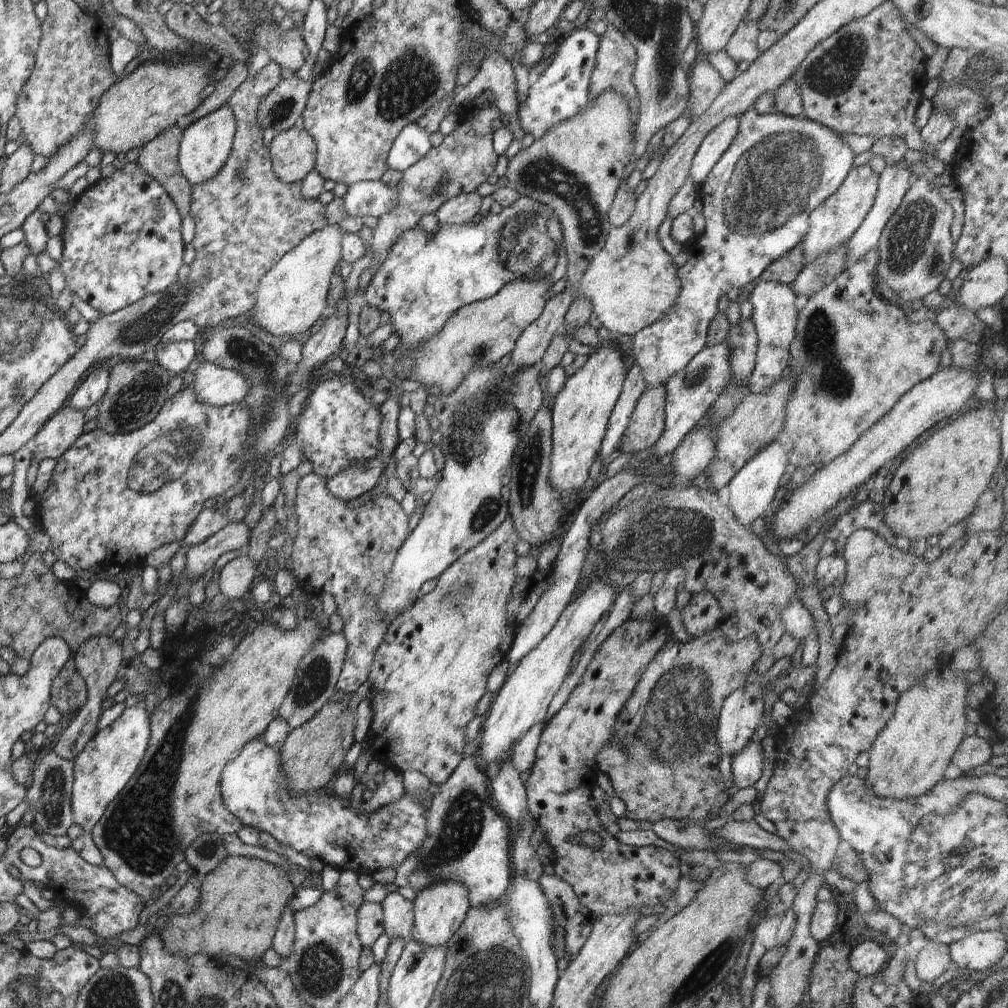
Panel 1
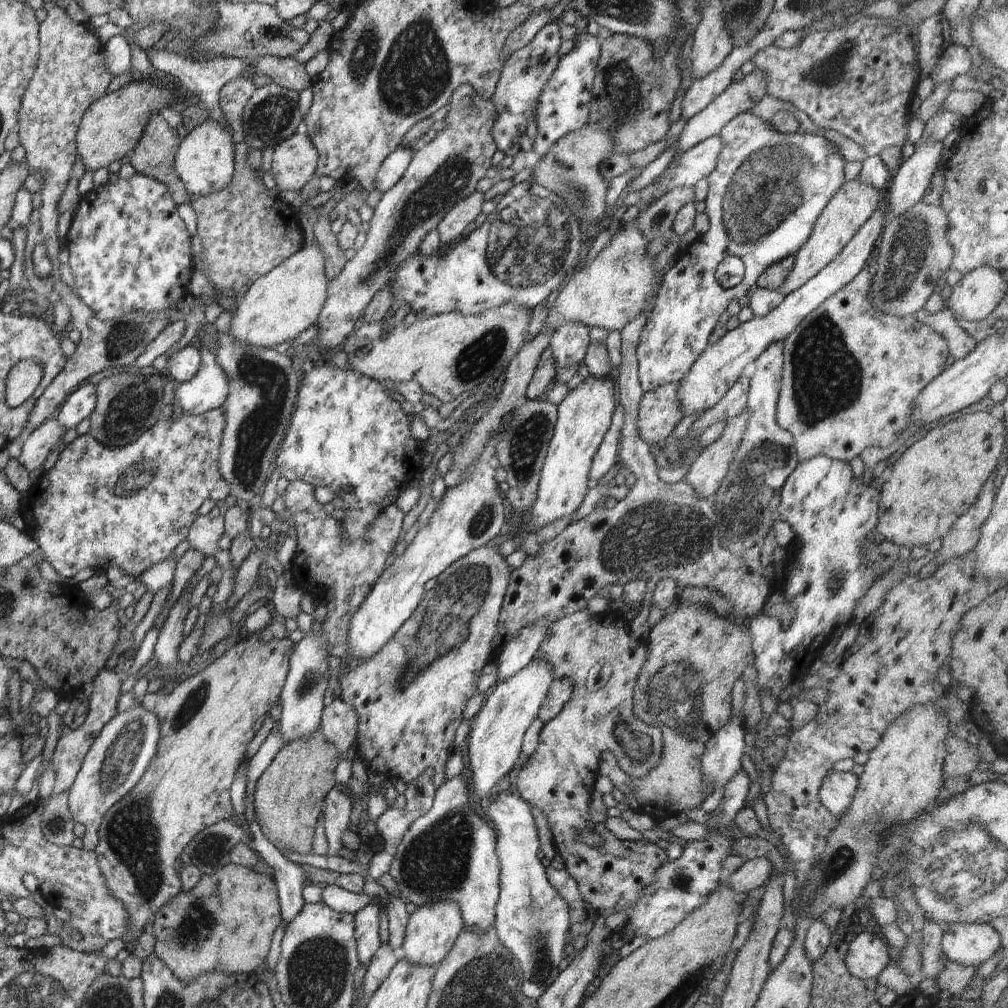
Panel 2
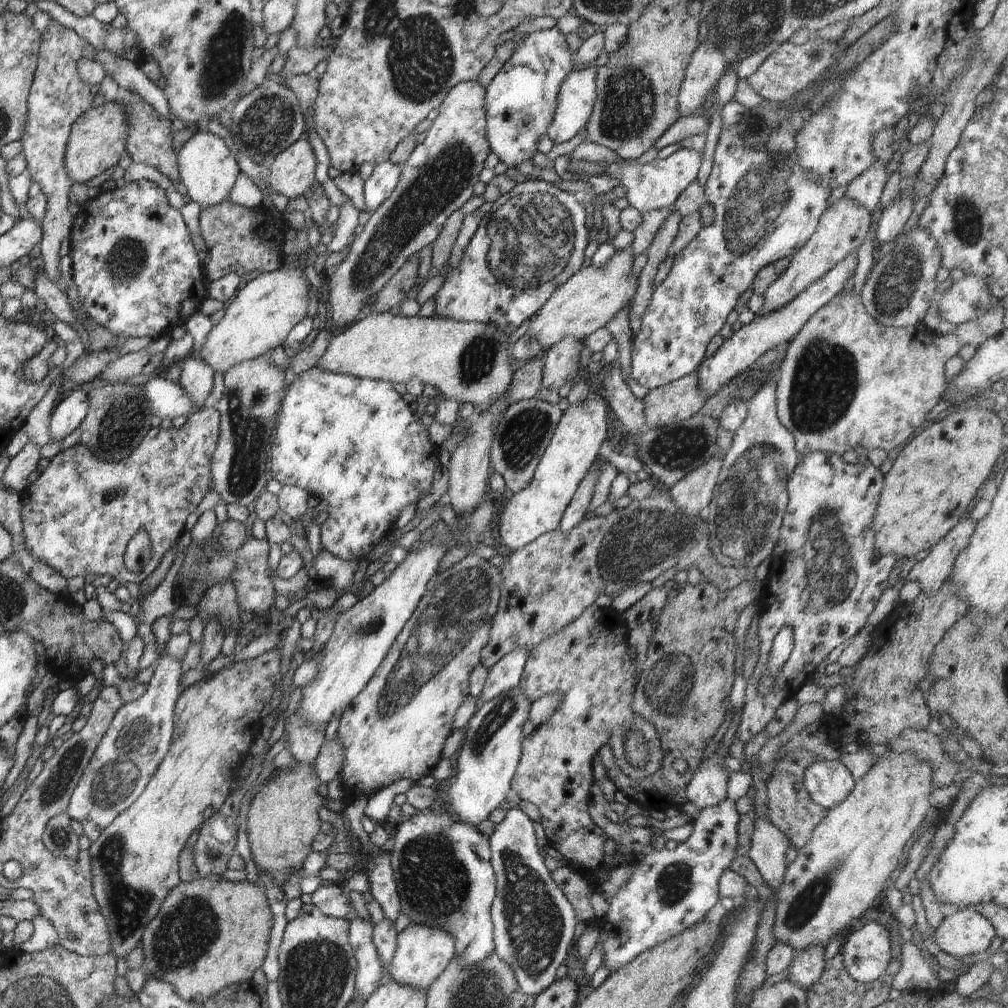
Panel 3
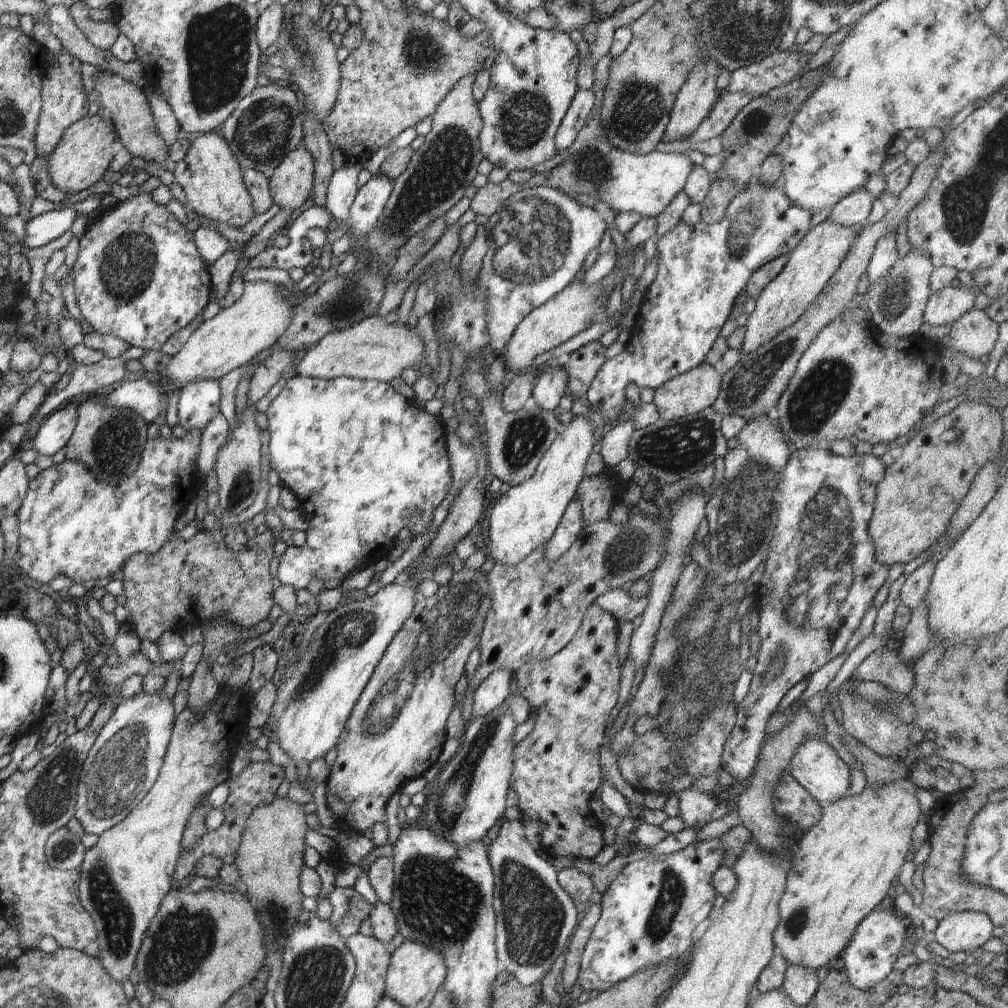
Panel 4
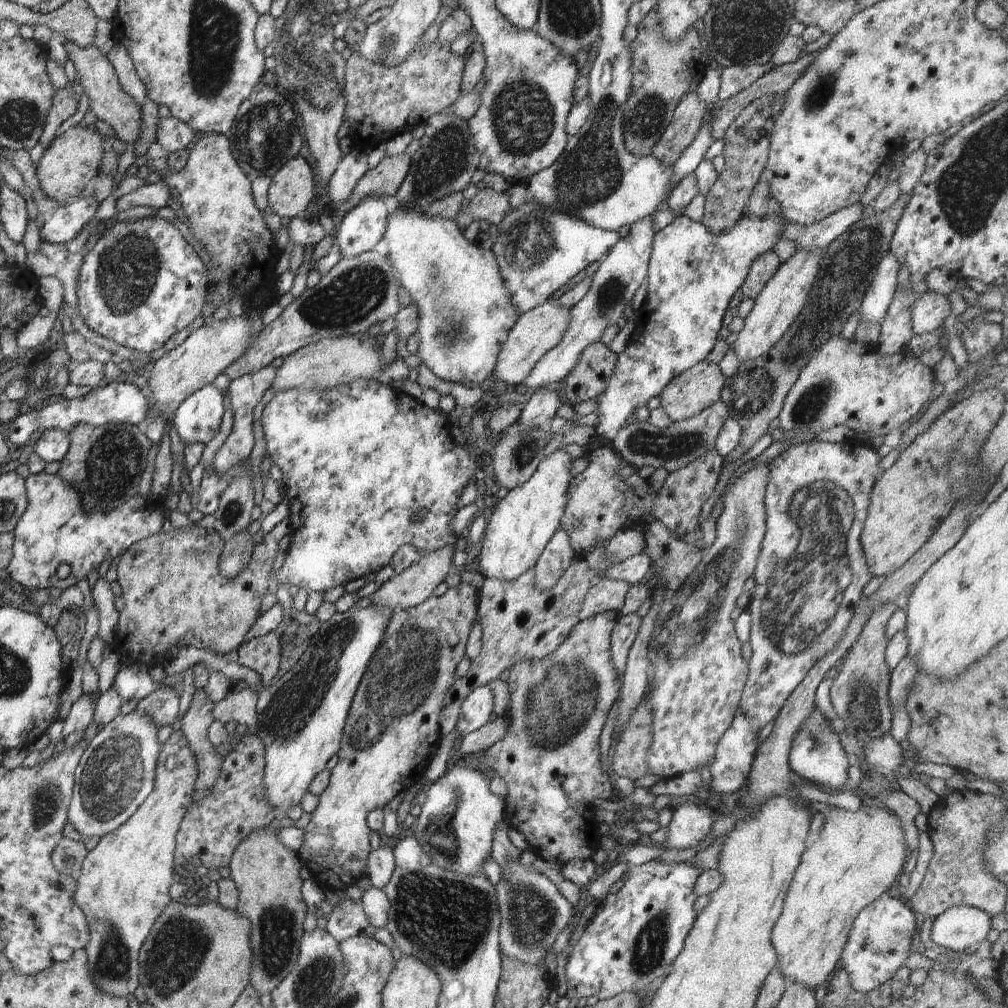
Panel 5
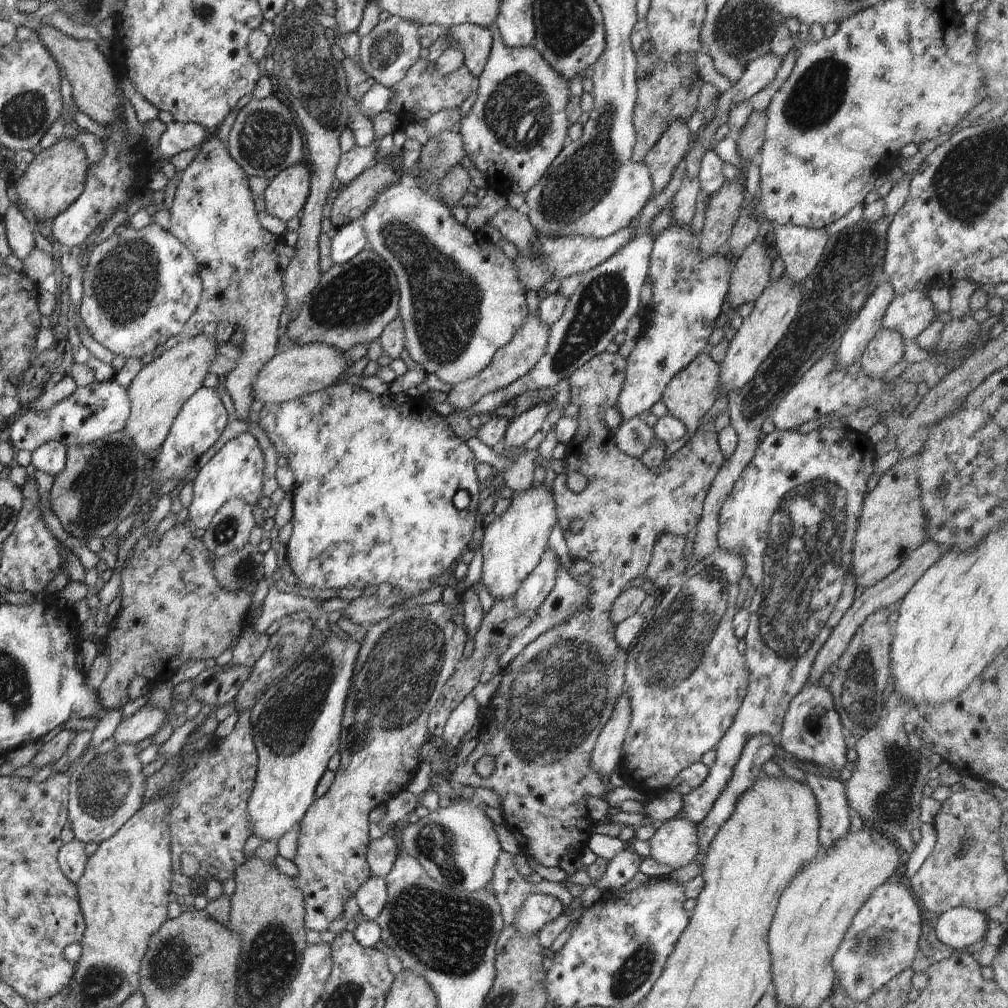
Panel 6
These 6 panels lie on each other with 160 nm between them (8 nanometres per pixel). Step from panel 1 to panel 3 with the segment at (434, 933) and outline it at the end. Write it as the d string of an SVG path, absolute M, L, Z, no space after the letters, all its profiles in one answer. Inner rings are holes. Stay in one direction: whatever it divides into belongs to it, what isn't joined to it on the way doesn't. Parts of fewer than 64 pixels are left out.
M410 923L397 934L397 947L388 979L394 979L399 985L408 985L427 992L429 986L442 974L454 955L456 955L455 940L448 931Z

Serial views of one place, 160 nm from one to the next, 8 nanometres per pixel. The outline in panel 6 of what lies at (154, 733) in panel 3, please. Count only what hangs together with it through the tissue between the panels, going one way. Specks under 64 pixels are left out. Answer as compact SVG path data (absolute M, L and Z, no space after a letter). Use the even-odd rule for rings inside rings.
M104 740L100 746L86 750L76 762L68 766L67 773L69 781L69 802L67 805L67 816L73 827L75 840L87 843L102 843L110 839L140 808L142 807L142 796L144 796L144 782L146 777L142 774L144 764L138 760L137 744L116 744L114 740Z

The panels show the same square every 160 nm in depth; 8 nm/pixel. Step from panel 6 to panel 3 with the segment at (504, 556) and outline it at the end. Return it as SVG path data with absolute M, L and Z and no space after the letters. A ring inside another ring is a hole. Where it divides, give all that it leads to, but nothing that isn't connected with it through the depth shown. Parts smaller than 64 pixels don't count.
M591 389L585 400L569 404L536 467L532 482L523 491L514 493L500 516L500 542L517 551L539 536L559 528L566 508L570 504L578 484L594 461L608 437L609 405L600 391Z

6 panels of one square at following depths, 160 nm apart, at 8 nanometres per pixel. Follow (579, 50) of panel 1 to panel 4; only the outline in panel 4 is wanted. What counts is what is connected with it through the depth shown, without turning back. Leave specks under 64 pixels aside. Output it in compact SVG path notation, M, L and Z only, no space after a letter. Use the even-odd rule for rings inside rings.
M579 88L566 111L559 129L555 134L555 147L558 153L563 153L576 140L578 132L585 125L596 96L592 89Z

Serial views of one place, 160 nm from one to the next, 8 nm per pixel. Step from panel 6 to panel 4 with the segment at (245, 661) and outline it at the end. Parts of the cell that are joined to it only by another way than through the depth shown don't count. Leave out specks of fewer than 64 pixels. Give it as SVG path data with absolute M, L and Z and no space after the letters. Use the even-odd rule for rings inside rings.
M272 645L257 647L252 654L251 675L246 684L242 686L242 690L232 694L232 692L227 692L231 690L231 687L221 687L220 693L215 696L211 704L211 709L199 713L187 706L178 716L175 716L167 753L153 787L122 822L102 833L98 837L96 845L85 850L85 857L80 870L78 870L81 878L79 899L84 910L90 913L95 922L99 944L99 961L106 972L120 984L122 981L128 980L130 972L135 968L136 957L143 944L144 935L152 919L159 911L162 899L170 889L175 887L173 876L176 863L182 852L181 840L189 816L215 786L230 778L229 765L231 760L226 756L230 754L230 742L232 740L226 740L224 736L232 734L232 726L224 718L240 718L238 704L242 700L238 696L256 694L266 682L272 680L274 672L276 672L278 656L272 649Z

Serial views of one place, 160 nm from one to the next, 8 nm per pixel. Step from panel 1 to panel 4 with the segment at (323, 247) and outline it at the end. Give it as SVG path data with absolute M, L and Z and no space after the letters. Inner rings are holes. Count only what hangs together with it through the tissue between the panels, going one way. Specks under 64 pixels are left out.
M244 281L242 296L232 306L213 318L204 320L191 334L183 348L168 363L161 378L166 386L182 388L192 381L219 380L250 362L262 350L273 349L290 326L293 308L276 283Z

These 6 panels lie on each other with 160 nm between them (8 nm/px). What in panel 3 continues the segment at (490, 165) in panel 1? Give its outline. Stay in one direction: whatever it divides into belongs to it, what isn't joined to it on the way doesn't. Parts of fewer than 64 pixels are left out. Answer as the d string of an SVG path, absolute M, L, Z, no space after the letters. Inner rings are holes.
M462 81L455 84L446 95L446 98L442 101L439 106L440 113L432 121L431 127L427 130L426 139L421 145L416 145L416 148L412 151L409 159L402 165L401 175L396 185L396 188L392 191L392 194L384 201L382 204L374 211L368 222L366 222L364 231L359 235L354 236L354 240L350 242L350 250L347 253L342 254L338 262L338 268L333 273L332 276L326 277L329 282L329 301L332 311L332 320L334 324L338 326L346 326L346 324L352 324L356 320L356 316L362 306L366 303L371 303L378 294L382 287L393 278L397 270L400 270L404 266L404 263L409 260L410 256L418 254L424 247L433 244L433 242L438 238L439 232L446 222L446 219L453 213L459 210L461 206L464 206L474 194L475 184L479 181L478 176L482 169L484 168L484 160L491 152L491 148L486 136L486 111L485 111L485 88L478 81Z

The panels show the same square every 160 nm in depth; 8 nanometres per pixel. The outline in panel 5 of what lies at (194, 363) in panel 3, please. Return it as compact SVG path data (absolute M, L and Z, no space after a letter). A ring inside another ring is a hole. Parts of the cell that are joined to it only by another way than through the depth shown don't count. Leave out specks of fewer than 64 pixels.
M210 383L194 391L175 410L169 424L174 426L184 444L210 442L217 435L222 422L224 398Z

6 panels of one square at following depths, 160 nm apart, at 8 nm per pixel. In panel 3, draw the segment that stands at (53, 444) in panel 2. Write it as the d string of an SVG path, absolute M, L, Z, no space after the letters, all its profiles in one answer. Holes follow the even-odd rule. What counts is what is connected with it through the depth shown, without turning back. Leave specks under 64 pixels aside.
M29 440L22 450L10 459L1 481L6 488L19 493L25 490L28 476L36 469L36 464L40 460L40 449Z

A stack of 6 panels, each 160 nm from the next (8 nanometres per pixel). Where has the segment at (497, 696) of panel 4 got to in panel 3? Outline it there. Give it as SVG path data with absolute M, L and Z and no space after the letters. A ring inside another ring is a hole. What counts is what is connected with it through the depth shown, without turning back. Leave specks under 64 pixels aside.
M516 648L512 653L503 656L489 673L479 698L480 703L492 700L496 695L506 692L512 687L518 687L522 673L528 660L529 653L526 649Z

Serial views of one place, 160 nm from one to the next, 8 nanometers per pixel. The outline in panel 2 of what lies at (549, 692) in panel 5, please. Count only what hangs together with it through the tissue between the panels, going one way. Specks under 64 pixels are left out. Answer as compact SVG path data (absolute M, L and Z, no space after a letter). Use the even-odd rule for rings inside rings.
M587 610L578 611L552 622L534 659L546 659L551 664L554 679L570 678L574 684L573 692L556 717L542 727L539 743L531 757L522 767L508 774L510 781L516 782L520 796L529 805L539 808L545 814L555 849L562 857L565 869L579 884L582 898L594 910L593 916L604 918L634 906L642 896L643 890L655 881L656 870L670 860L664 849L650 841L616 838L606 828L605 823L595 824L595 831L604 839L602 846L589 847L578 840L578 833L592 825L589 804L598 774L595 768L598 767L602 753L614 750L618 764L624 764L623 771L629 777L644 777L661 761L662 731L630 716L633 711L633 690L639 672L648 658L649 650L646 639L634 639L630 636L629 623L620 610L606 612L603 615L590 615Z

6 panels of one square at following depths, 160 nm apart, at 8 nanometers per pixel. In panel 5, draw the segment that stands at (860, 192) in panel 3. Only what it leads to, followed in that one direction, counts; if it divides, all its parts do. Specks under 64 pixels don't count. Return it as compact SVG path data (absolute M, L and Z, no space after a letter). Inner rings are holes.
M860 201L841 208L838 212L826 215L813 225L803 227L796 223L783 222L783 236L797 244L798 249L816 250L827 247L834 242L850 226L854 226L862 219L862 212L866 206Z

